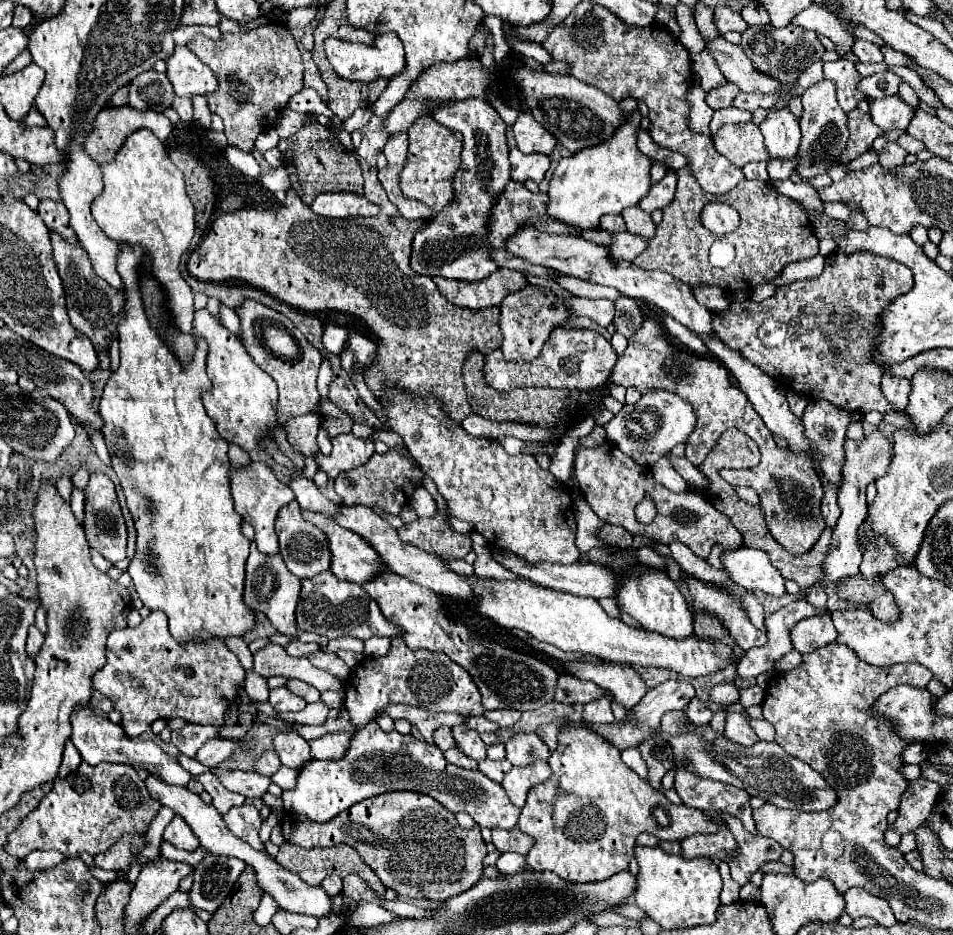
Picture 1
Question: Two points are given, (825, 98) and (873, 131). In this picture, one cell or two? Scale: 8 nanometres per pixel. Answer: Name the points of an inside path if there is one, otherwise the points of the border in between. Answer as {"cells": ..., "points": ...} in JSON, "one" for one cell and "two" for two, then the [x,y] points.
{"cells":"two","points":[[838,163],[839,156],[843,153],[843,148],[846,148],[849,139],[849,125],[847,114]]}

